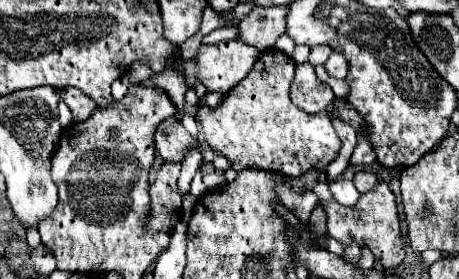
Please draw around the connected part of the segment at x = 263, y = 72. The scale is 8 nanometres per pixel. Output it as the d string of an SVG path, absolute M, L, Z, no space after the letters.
M277 49L263 53L263 61L265 59L267 63L251 69L249 75L227 93L217 109L209 111L207 107L199 107L197 117L203 125L205 141L215 151L221 151L233 163L235 171L259 167L289 177L303 175L307 169L325 171L337 157L341 139L331 127L327 113L309 115L291 103L289 85L295 69L293 59Z

